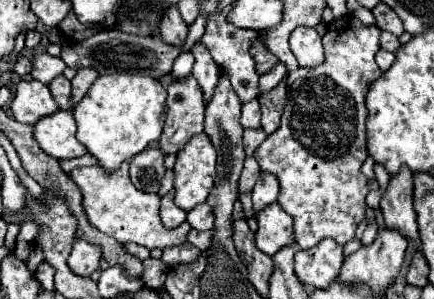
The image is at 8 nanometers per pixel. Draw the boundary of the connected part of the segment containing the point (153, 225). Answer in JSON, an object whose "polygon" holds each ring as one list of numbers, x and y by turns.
{"polygon":[[123,163,117,173,105,175,101,167,77,167,69,173,69,177,77,183,83,195,83,209,89,219,89,223,99,229,101,233,117,239,119,243,137,243,147,249,165,249,173,245,185,243,185,237,189,233,189,223,183,223,177,229,165,229,159,219,159,195,155,193,141,193,137,191,129,181,129,165]]}

